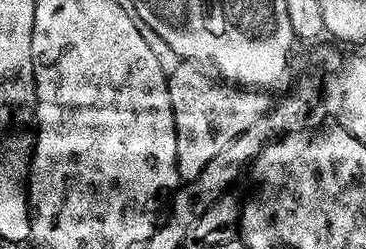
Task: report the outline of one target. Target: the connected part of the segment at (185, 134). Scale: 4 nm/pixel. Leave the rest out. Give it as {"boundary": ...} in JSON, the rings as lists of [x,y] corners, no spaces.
{"boundary":[[[185,61],[179,65],[176,71],[171,71],[168,87],[178,132],[178,172],[181,183],[187,184],[198,180],[198,176],[202,176],[202,168],[206,168],[210,160],[215,160],[224,149],[234,144],[242,132],[258,124],[258,120],[268,113],[270,102],[267,93],[225,84],[199,65]]]}

